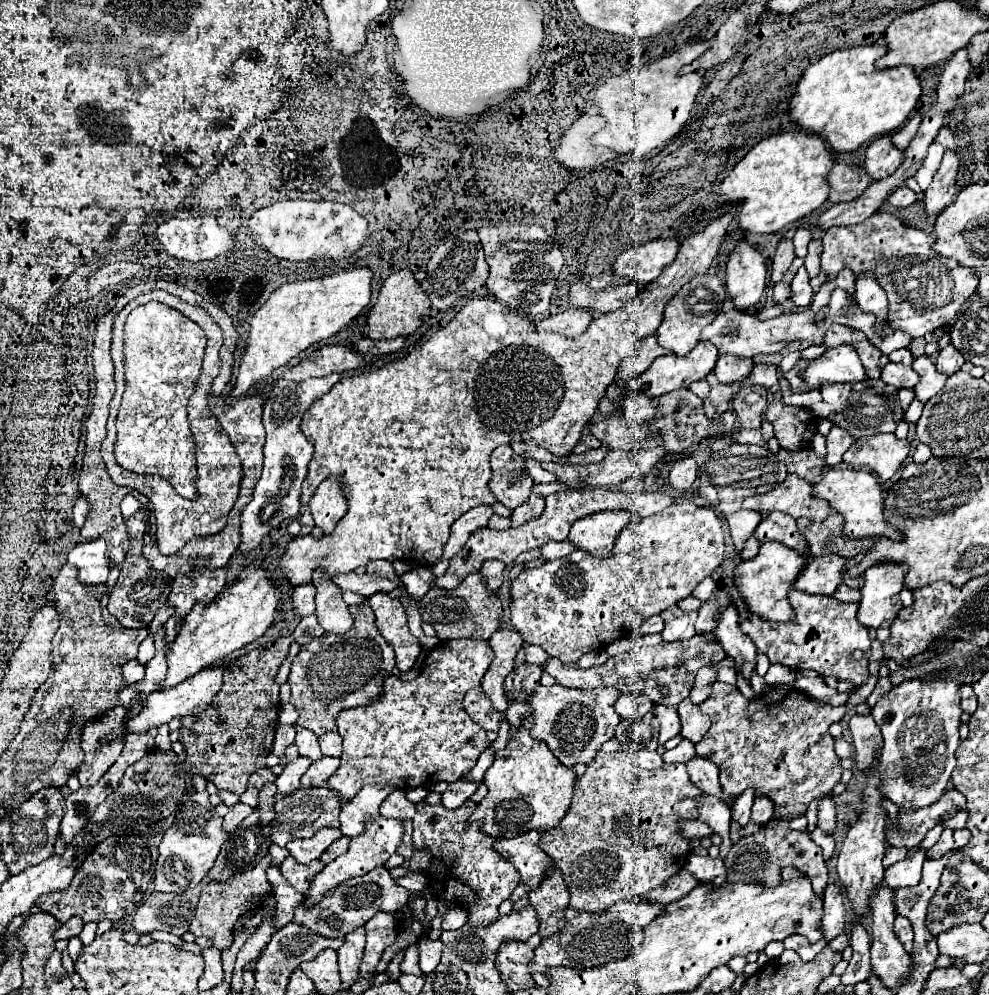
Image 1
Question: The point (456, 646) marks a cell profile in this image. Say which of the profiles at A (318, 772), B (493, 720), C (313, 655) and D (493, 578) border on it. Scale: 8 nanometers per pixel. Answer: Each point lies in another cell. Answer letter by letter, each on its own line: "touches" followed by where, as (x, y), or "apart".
A: touches (335, 770)
B: touches (468, 713)
C: touches (361, 704)
D: apart

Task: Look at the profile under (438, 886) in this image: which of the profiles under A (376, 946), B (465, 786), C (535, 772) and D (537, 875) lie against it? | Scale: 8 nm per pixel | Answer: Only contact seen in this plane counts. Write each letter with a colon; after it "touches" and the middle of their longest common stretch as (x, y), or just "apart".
A: apart
B: touches (456, 807)
C: touches (473, 813)
D: touches (509, 861)

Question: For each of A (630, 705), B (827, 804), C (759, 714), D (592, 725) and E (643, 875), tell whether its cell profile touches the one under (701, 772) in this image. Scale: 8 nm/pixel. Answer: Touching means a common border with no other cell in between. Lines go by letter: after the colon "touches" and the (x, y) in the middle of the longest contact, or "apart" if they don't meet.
A: apart
B: apart
C: touches (719, 780)
D: apart
E: touches (692, 781)

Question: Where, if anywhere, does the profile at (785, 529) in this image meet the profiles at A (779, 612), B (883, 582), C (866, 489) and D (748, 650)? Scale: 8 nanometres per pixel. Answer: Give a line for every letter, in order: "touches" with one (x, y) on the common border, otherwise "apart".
A: touches (785, 545)
B: apart
C: apart
D: apart

